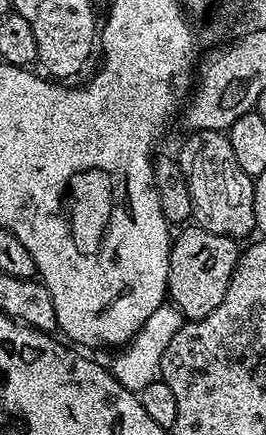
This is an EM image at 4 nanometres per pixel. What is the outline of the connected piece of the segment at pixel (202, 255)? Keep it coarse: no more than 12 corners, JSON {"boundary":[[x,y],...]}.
{"boundary":[[182,228],[169,246],[168,300],[198,321],[227,295],[238,242]]}

